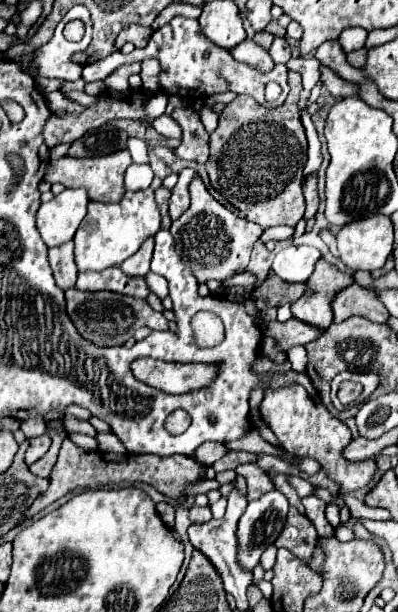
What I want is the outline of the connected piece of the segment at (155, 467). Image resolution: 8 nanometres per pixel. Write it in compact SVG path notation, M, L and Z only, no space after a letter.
M64 439L58 461L50 475L50 487L46 493L42 493L32 507L28 509L26 517L34 517L38 511L48 507L50 503L58 501L60 497L68 495L76 487L88 487L98 483L120 483L120 481L146 481L154 489L158 489L168 499L180 499L186 497L186 485L196 481L200 471L204 469L202 463L198 463L192 457L186 455L172 455L172 457L160 457L160 455L116 455L116 453L100 453L100 451L84 451L78 445L74 445L70 439Z

